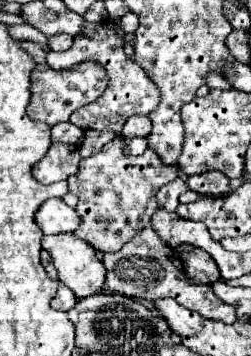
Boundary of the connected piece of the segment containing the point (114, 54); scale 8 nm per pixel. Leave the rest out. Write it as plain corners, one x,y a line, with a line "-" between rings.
105,21
95,25
95,35
77,35
73,41
73,47
69,51
47,53
47,65
57,71
71,69
73,65
83,63
83,61
95,61
95,63
103,65
107,71
107,77
109,77
109,85
99,99
81,107
79,111
75,111
75,115
71,115
73,125
77,125
81,129
99,129
99,131
121,133
121,129
129,117
149,115
159,105
159,91
157,91
155,83
151,83
151,79
145,75
145,71
133,59
129,59
125,55
123,41
115,35
115,31

